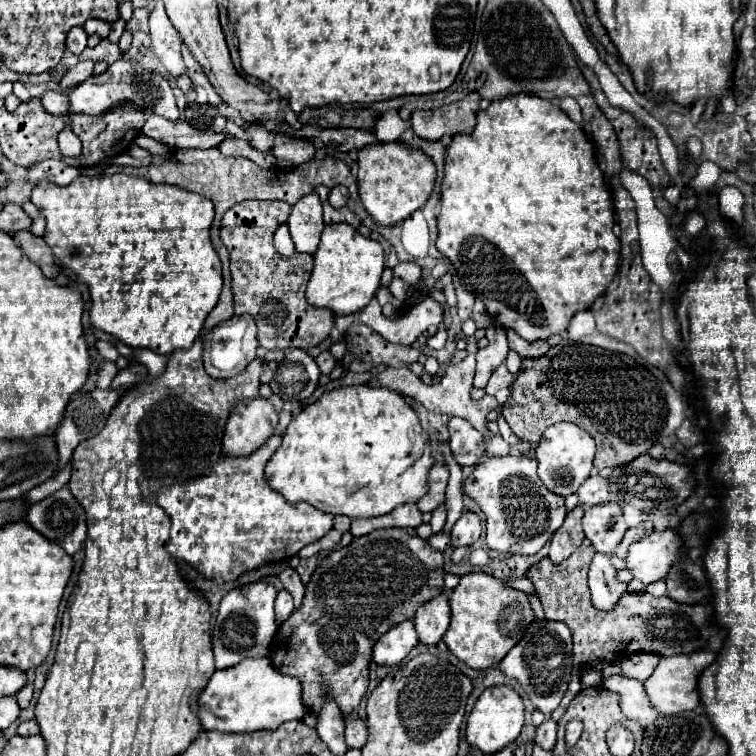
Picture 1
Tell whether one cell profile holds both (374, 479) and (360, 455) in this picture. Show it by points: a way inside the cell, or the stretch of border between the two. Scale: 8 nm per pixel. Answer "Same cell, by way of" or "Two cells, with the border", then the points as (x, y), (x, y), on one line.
Same cell, by way of (365, 467)

